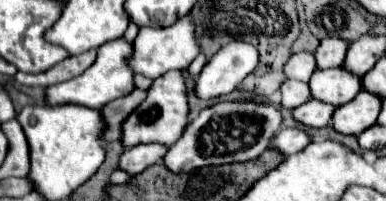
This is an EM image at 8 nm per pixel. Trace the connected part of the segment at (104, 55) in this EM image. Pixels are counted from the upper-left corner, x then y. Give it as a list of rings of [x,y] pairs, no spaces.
[[[119,37],[115,41],[107,41],[107,45],[101,45],[99,47],[97,61],[85,73],[81,73],[79,77],[73,77],[69,81],[51,85],[47,89],[47,103],[49,105],[77,103],[77,105],[85,105],[85,107],[91,107],[91,109],[101,109],[109,101],[131,93],[135,89],[135,83],[133,83],[133,75],[135,73],[127,65],[131,53],[133,53],[133,45],[129,41],[125,41],[123,37]]]

